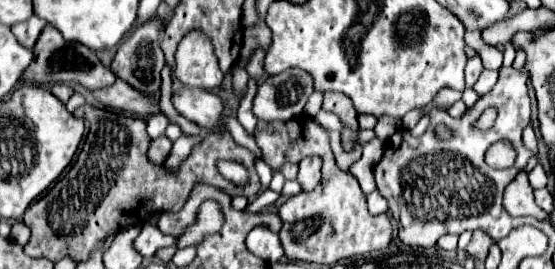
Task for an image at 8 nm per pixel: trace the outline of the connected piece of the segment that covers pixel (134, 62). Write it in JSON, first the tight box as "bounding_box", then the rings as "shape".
{"bounding_box":[112,19,164,97],"shape":[[[152,19],[148,21],[146,25],[134,29],[120,45],[118,45],[118,51],[112,59],[112,73],[130,83],[130,87],[134,87],[136,91],[142,91],[146,97],[152,97],[160,91],[160,71],[164,67],[164,53],[160,49],[160,21],[158,19]]]}

